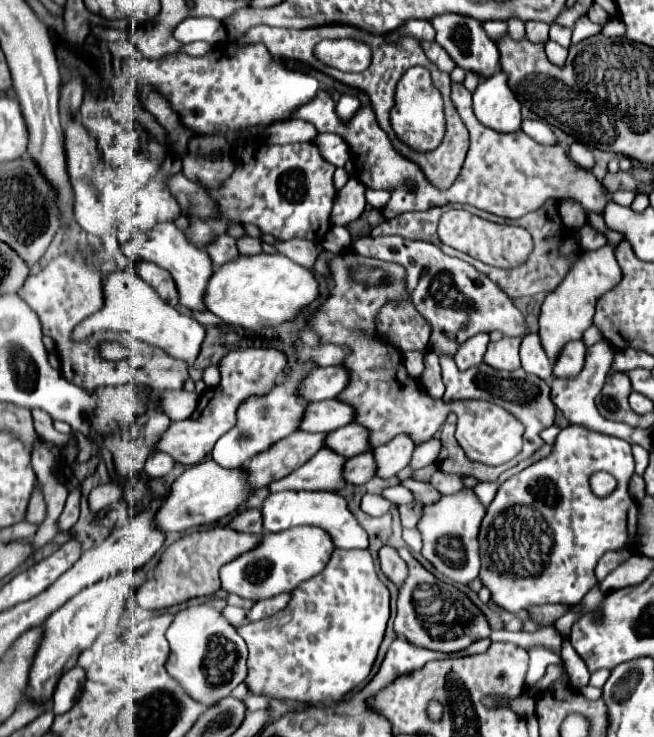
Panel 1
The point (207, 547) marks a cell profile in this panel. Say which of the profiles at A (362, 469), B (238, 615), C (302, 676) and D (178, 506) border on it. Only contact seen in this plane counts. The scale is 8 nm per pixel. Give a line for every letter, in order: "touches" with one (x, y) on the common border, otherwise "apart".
A: apart
B: apart
C: apart
D: touches (208, 526)

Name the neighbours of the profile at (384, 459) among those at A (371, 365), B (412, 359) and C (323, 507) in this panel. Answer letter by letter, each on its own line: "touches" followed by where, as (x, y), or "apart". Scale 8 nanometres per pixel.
A: touches (394, 438)
B: apart
C: apart

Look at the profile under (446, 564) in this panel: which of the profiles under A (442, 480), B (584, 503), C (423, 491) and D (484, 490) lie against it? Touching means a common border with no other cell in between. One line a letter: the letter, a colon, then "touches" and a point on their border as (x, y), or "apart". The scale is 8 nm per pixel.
A: touches (454, 492)
B: touches (477, 541)
C: touches (434, 502)
D: touches (478, 497)

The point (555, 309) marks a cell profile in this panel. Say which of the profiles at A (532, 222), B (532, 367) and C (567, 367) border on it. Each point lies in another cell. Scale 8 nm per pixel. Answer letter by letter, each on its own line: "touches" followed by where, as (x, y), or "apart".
A: touches (565, 274)
B: touches (543, 347)
C: touches (563, 346)

